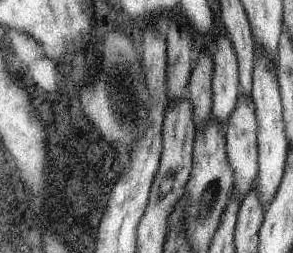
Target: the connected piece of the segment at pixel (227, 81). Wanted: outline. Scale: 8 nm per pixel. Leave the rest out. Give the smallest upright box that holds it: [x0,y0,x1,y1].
[211,34,241,121]

